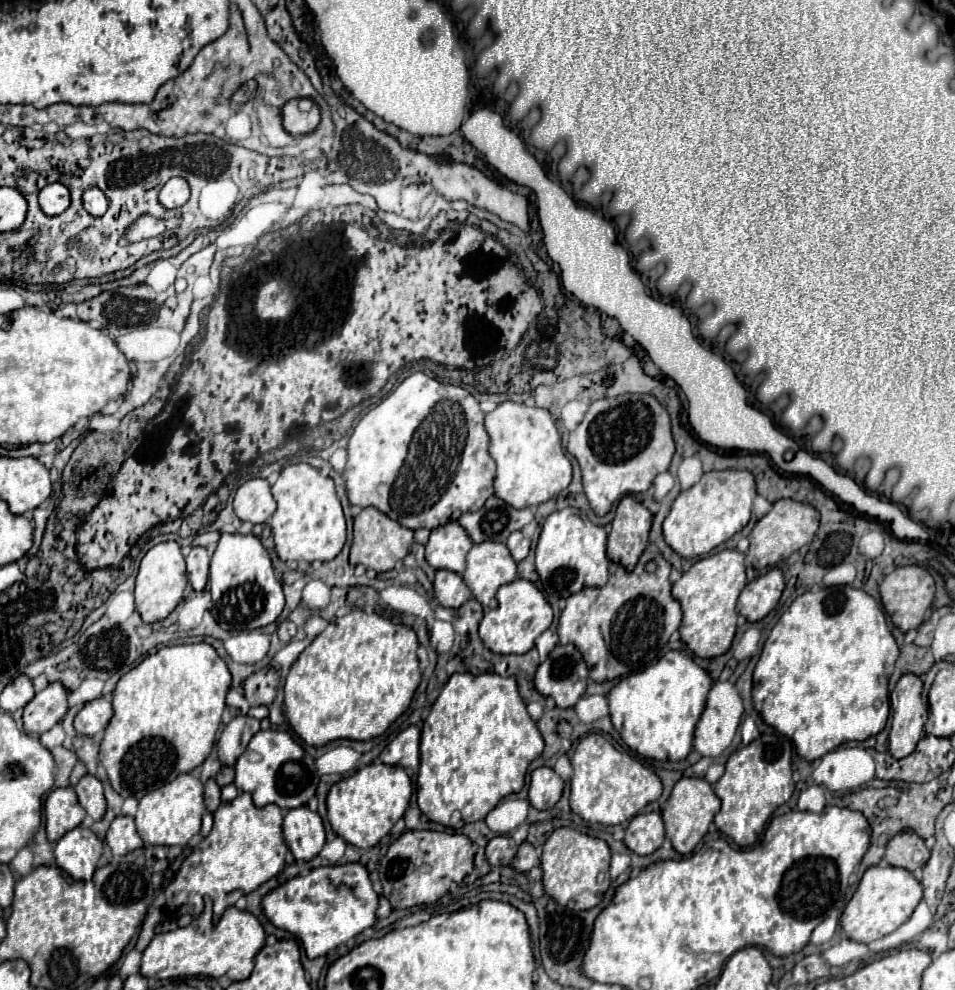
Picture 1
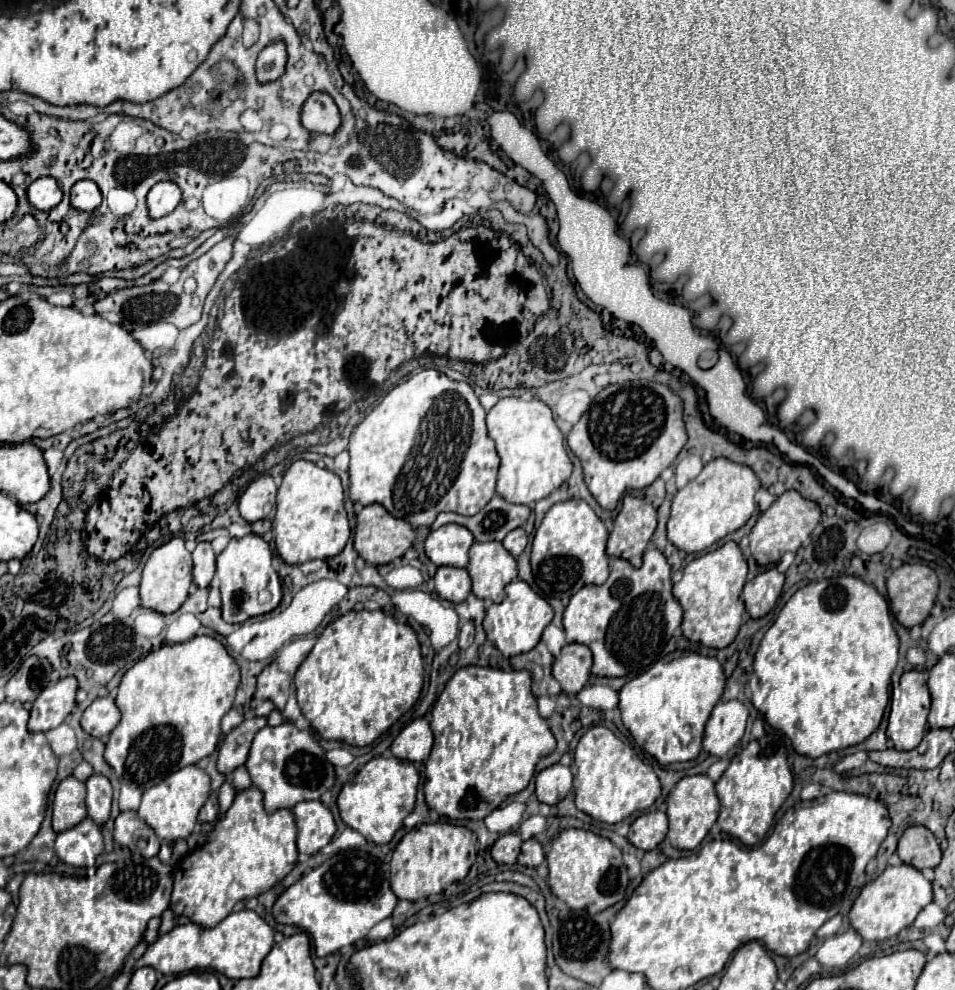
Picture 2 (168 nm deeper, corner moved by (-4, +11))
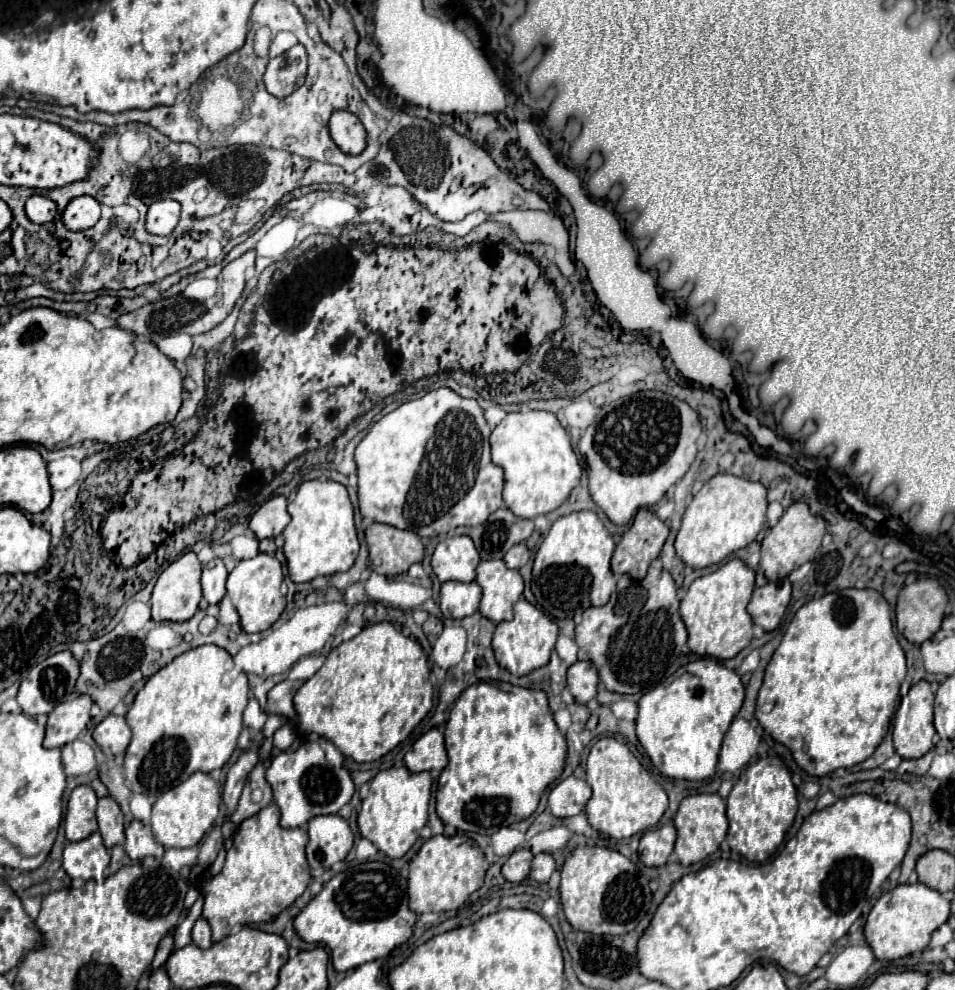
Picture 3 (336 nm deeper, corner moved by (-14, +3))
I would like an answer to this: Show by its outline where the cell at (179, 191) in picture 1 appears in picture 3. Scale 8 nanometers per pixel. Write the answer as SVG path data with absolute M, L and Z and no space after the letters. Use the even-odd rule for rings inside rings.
M160 199L150 205L146 217L146 229L152 235L170 235L178 225L182 205L174 199Z

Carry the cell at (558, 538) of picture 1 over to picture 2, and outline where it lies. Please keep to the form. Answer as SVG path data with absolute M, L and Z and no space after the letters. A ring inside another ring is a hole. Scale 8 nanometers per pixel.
M570 499L550 507L536 529L530 553L534 581L546 599L560 599L564 605L578 589L586 585L602 585L608 579L606 555L608 531L592 507L582 499Z

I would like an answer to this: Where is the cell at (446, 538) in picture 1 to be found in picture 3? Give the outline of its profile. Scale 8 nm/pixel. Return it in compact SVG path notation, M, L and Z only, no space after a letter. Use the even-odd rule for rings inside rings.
M466 535L446 537L438 543L432 555L432 569L436 577L444 581L474 581L480 555L474 547L474 541Z

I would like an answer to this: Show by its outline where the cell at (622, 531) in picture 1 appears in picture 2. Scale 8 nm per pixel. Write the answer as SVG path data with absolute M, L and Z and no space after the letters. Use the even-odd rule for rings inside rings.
M626 495L622 511L614 519L614 529L608 539L606 553L642 565L642 553L656 529L656 509L642 497Z

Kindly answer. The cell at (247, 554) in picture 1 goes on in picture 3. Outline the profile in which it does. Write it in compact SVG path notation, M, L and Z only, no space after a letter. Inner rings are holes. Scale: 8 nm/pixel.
M258 553L252 559L244 559L236 563L236 567L228 575L228 597L240 613L240 627L246 633L266 631L272 623L278 621L280 613L286 607L286 597L282 595L282 565L272 553Z

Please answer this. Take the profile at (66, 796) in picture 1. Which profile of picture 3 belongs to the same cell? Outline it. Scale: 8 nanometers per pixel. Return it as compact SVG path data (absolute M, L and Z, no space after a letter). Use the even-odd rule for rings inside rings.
M80 785L70 793L68 809L64 817L64 829L68 841L82 841L84 837L90 837L96 829L96 793L90 785Z

